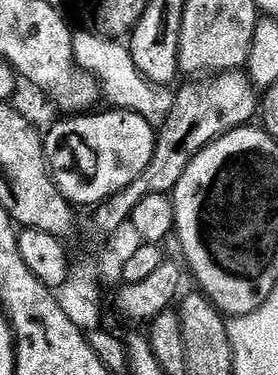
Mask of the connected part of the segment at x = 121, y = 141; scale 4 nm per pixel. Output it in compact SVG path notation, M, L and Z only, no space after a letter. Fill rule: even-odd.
M112 108L108 111L110 112L58 120L45 133L45 162L49 166L55 185L60 182L58 174L74 174L80 178L80 186L108 186L106 176L110 174L110 178L116 178L120 182L120 189L124 190L140 178L142 172L151 164L157 139L155 127L133 110ZM64 139L67 140L66 144ZM92 178L104 182L94 182ZM86 180L92 184L88 184Z

